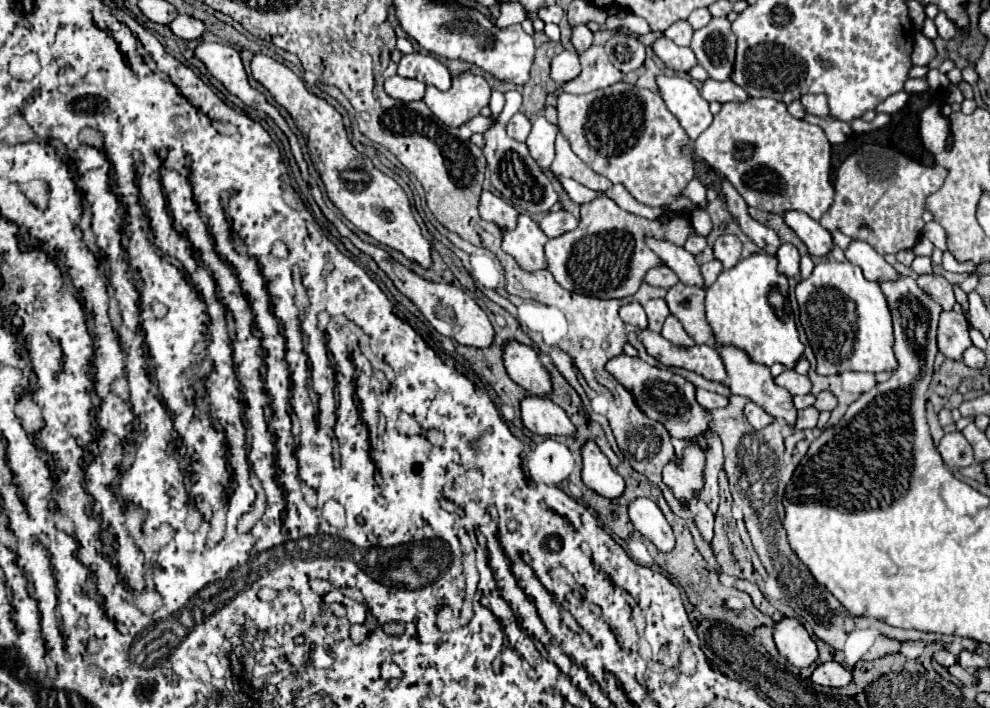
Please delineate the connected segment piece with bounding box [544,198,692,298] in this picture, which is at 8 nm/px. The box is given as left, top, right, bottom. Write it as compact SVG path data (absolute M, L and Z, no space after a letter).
M596 198L582 206L578 228L548 240L544 252L548 270L562 288L596 298L624 298L640 288L644 274L650 268L662 264L662 260L646 246L644 236L664 238L682 246L690 232L690 218L686 214L668 212L658 220L644 220L622 210L610 198Z

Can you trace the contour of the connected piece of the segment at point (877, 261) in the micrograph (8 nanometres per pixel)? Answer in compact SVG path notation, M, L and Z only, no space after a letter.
M854 240L844 254L848 262L862 268L866 280L878 282L878 280L898 280L900 278L900 274L870 244Z

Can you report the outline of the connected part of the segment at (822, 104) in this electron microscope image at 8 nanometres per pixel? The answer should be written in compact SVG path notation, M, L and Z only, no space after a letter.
M808 94L808 96L802 96L800 98L802 106L806 108L808 114L814 114L814 116L828 116L828 100L826 96L820 96L820 94Z

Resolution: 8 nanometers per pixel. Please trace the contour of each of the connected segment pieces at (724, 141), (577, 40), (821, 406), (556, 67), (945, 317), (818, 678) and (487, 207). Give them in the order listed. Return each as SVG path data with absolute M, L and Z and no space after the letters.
M748 98L746 102L722 104L714 122L696 138L694 154L710 164L710 168L722 172L750 208L772 214L800 210L810 218L820 220L832 206L834 186L830 182L830 142L820 126L792 118L784 102L776 102L772 98Z
M578 24L576 28L572 28L572 42L578 48L578 52L584 52L586 48L590 48L592 44L592 30L586 24Z
M826 390L820 392L820 394L816 396L816 402L814 402L814 406L816 406L818 410L834 410L836 404L838 404L836 396L832 396L832 392L826 392Z
M560 52L558 56L552 58L552 80L558 82L558 84L564 84L572 78L576 78L580 74L580 62L578 62L578 56L574 52Z
M950 310L940 314L938 324L938 348L946 358L960 360L964 350L972 346L970 334L968 334L968 320L962 312Z
M838 662L818 664L812 672L812 682L820 686L846 686L852 680L850 672Z
M482 190L480 194L480 216L484 220L496 222L502 230L514 228L516 226L516 208L508 202L504 202L500 196L496 196L490 190Z

